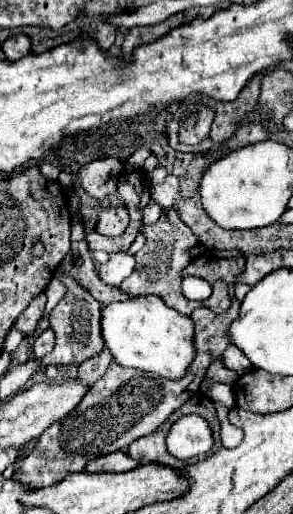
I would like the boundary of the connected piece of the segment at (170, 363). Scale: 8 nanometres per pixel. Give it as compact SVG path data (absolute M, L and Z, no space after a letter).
M136 297L102 307L102 337L118 365L150 371L170 381L178 381L186 375L196 353L194 323L190 317L166 307L158 297Z

